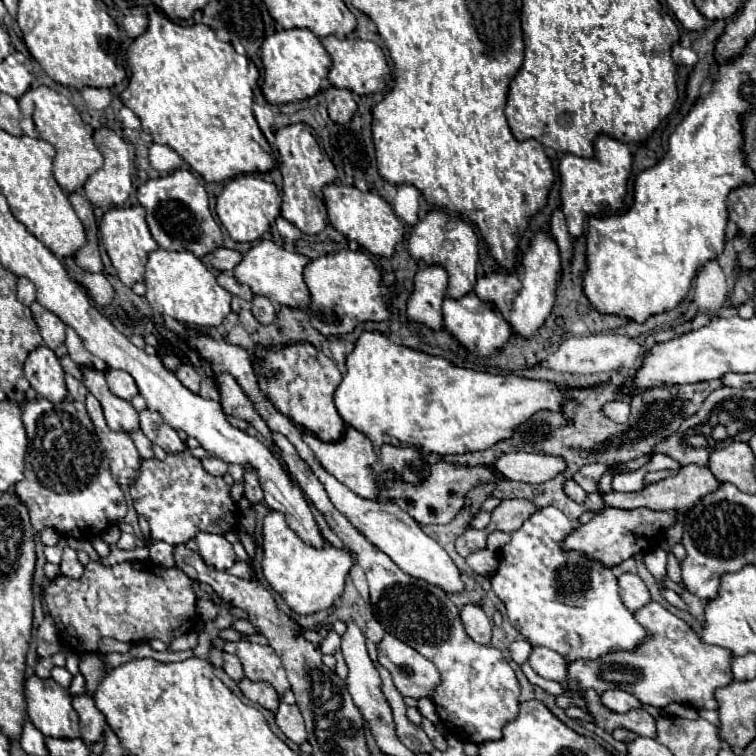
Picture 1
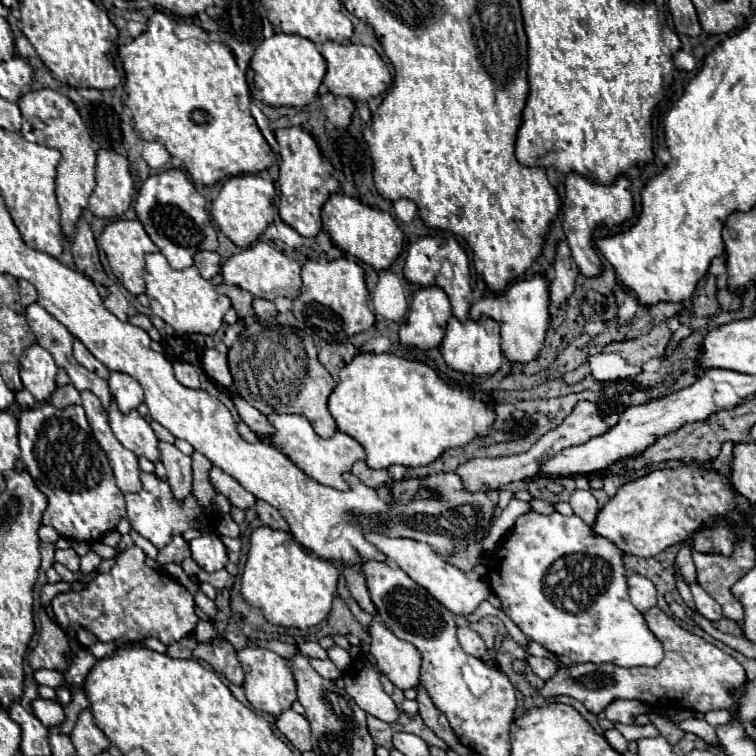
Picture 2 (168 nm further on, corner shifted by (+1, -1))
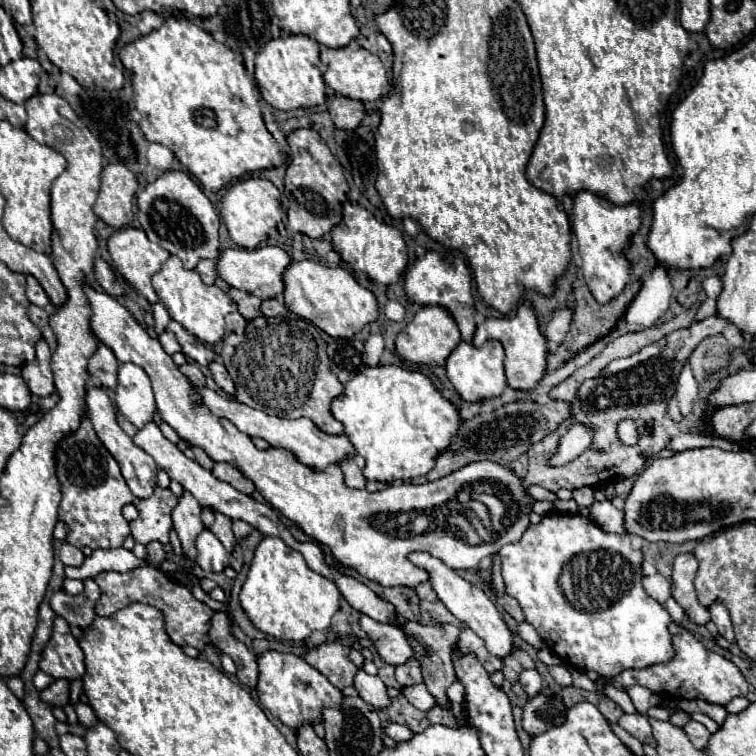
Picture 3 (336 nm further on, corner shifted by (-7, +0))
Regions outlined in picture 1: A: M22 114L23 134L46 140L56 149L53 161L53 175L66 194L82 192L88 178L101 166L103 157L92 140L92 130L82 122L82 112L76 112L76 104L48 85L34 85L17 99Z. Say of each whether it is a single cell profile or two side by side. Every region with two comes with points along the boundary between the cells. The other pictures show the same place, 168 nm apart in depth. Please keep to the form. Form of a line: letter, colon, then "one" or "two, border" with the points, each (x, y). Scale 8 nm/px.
A: one

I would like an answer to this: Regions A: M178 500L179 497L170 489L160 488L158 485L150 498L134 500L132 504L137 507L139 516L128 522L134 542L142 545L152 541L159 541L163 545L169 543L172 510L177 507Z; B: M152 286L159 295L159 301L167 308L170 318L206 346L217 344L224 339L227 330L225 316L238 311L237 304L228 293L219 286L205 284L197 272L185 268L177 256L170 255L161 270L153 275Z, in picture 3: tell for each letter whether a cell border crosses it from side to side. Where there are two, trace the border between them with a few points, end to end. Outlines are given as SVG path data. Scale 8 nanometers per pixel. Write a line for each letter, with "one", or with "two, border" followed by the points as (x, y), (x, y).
A: one
B: one

